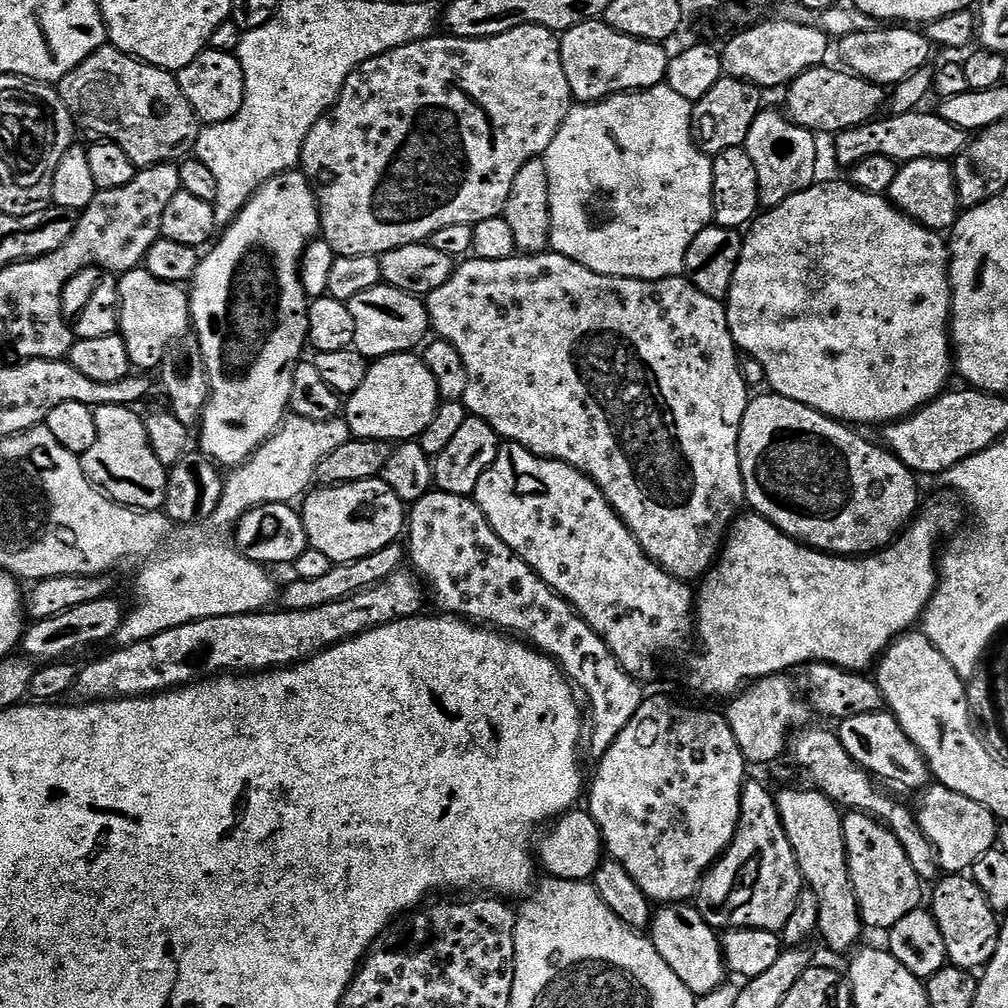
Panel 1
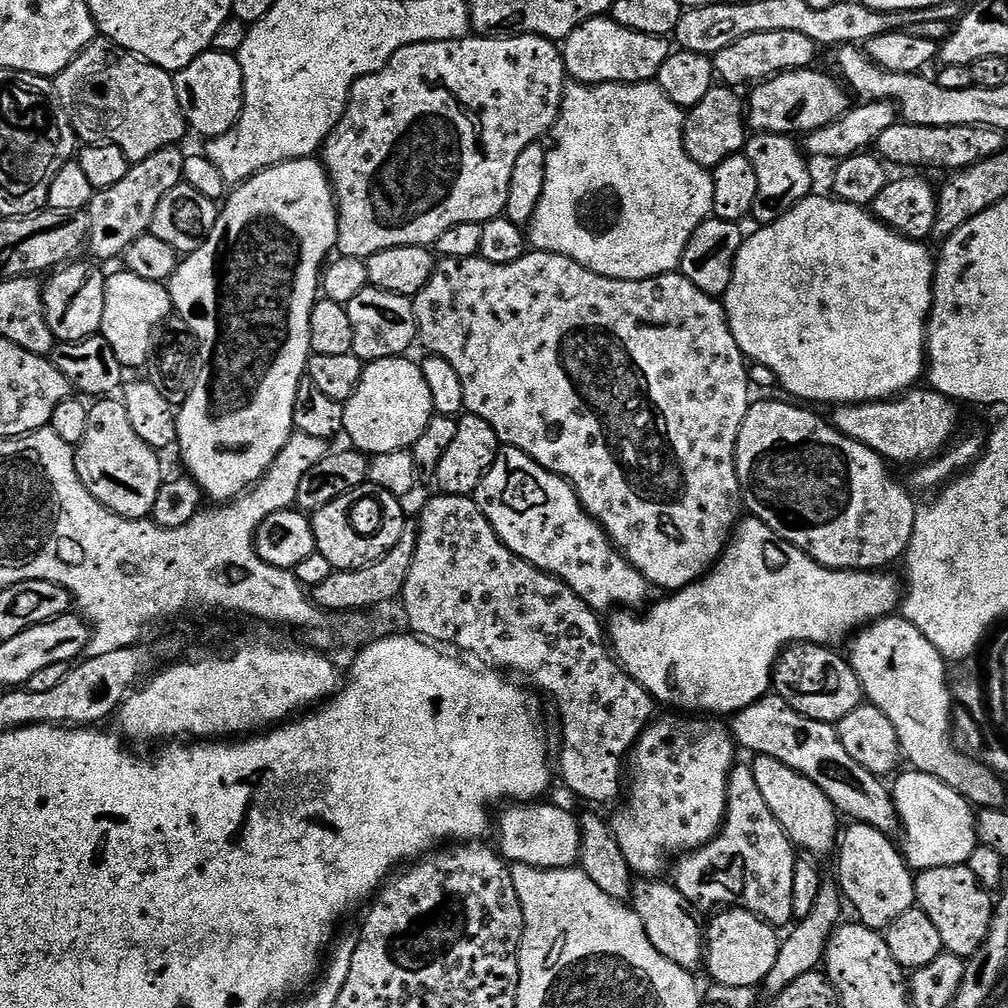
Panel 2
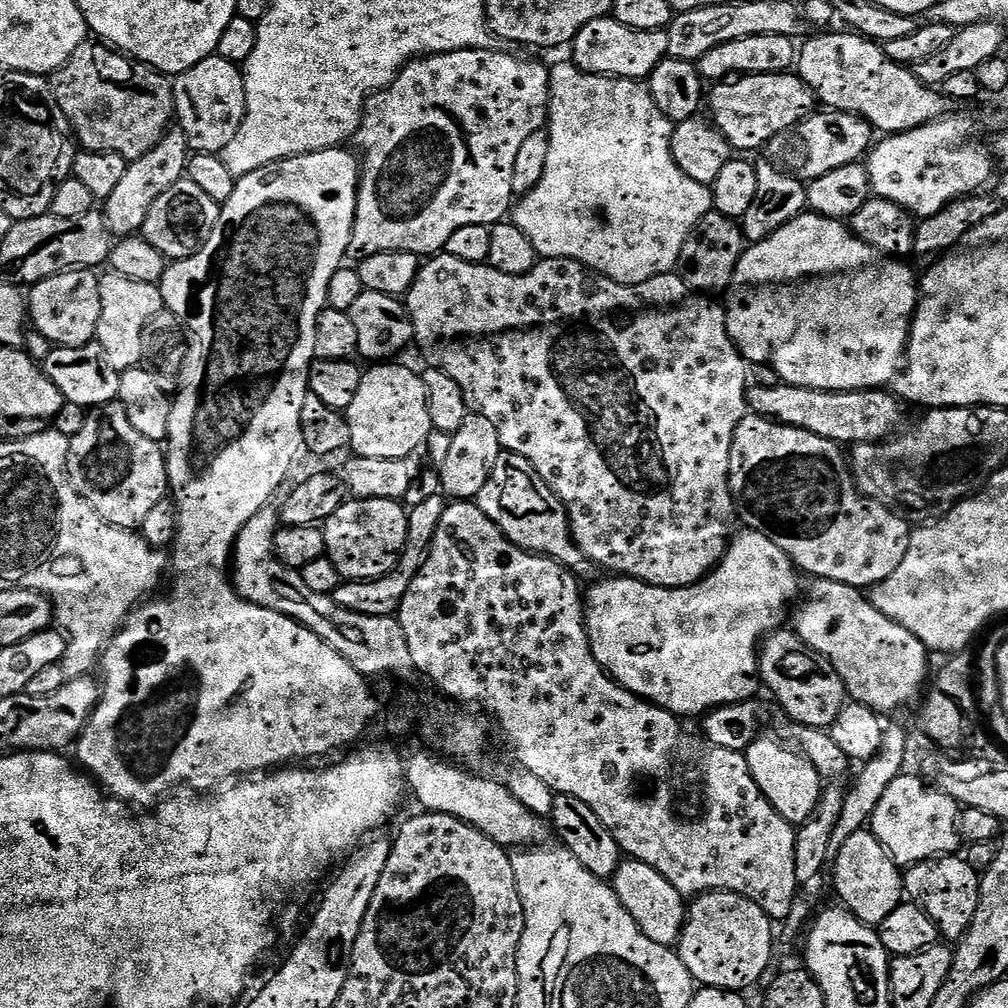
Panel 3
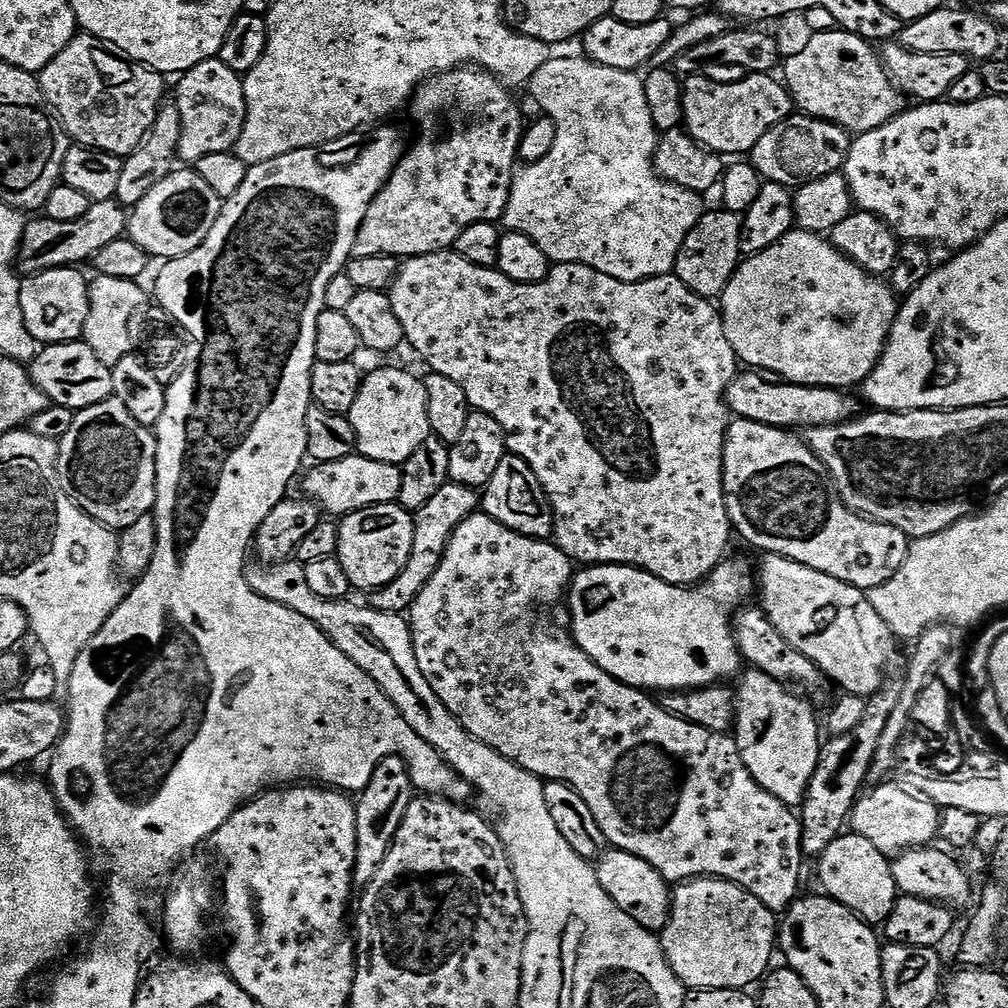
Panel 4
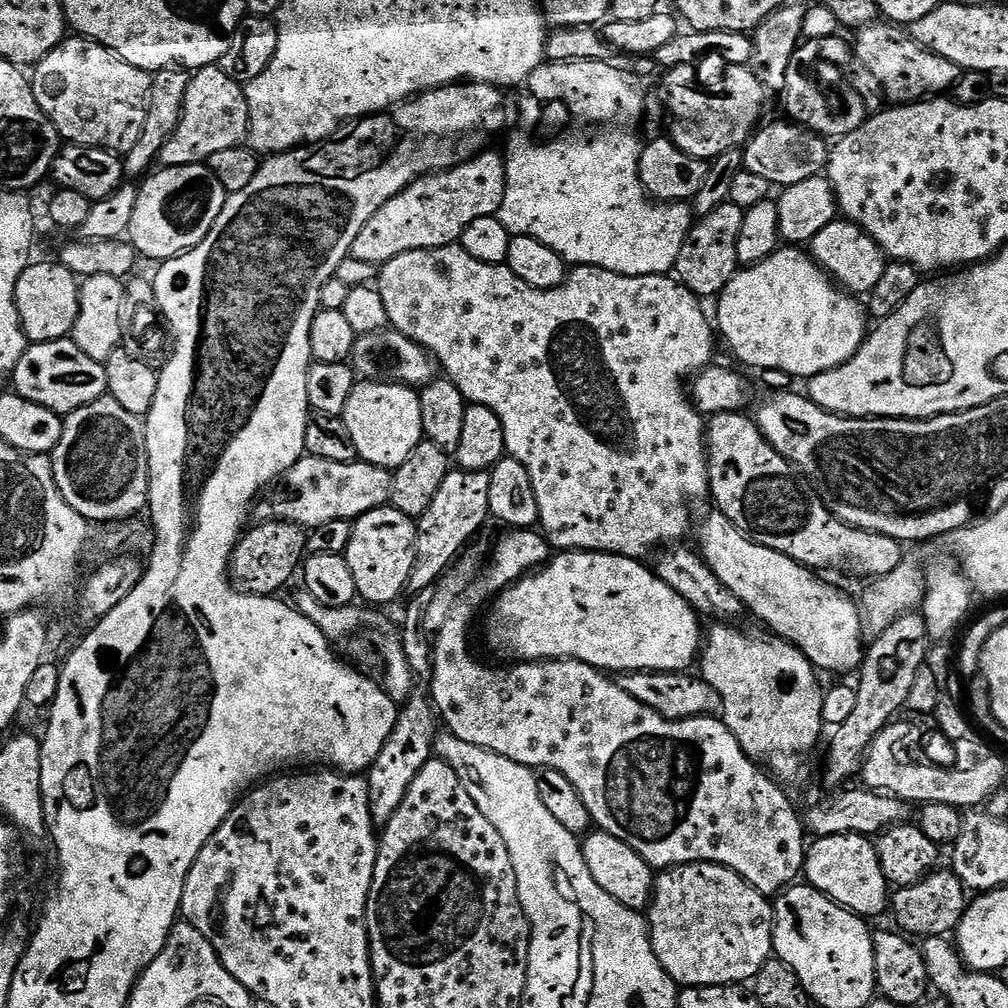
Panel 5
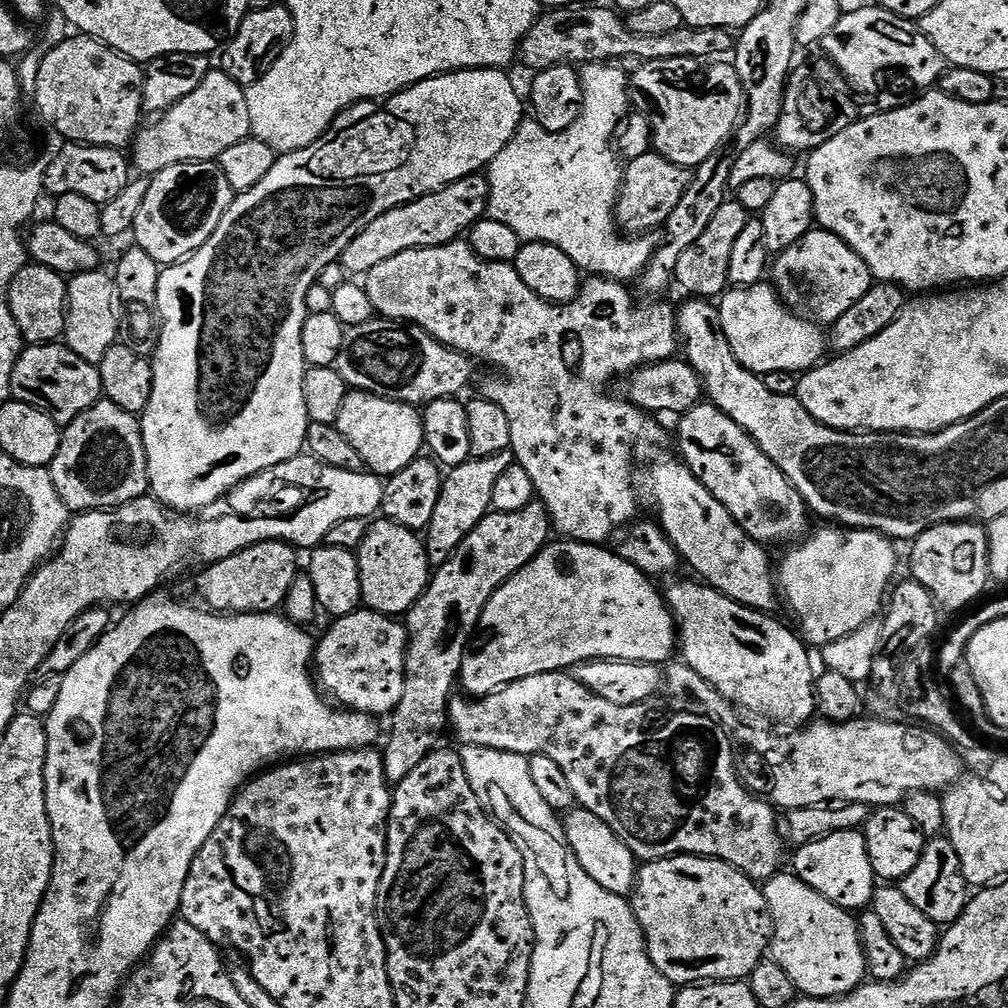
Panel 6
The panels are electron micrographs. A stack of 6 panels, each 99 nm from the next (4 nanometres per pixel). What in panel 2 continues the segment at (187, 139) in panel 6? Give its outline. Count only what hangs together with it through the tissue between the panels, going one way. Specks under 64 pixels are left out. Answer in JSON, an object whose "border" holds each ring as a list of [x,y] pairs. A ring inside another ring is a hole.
{"border":[[[206,51],[198,58],[194,58],[194,62],[190,62],[190,66],[175,73],[172,81],[174,90],[178,94],[178,106],[182,106],[182,114],[193,133],[197,132],[198,135],[204,136],[203,138],[215,138],[226,134],[240,120],[244,109],[244,79],[240,61],[233,53]]]}

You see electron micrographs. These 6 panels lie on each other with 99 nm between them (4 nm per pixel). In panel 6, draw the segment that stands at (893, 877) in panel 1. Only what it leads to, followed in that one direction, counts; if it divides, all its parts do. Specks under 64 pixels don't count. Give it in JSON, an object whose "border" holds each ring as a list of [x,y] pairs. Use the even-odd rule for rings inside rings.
{"border":[[[863,831],[835,832],[826,838],[799,845],[795,852],[796,857],[790,860],[794,875],[806,882],[806,886],[818,890],[822,898],[849,910],[864,910],[871,905],[878,881],[874,866],[870,866],[870,854],[866,854]]]}

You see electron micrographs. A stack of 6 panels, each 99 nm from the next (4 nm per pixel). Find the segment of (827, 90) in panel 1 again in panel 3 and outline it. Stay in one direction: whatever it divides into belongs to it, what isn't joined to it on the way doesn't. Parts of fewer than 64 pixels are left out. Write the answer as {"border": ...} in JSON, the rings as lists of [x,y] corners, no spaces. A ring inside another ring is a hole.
{"border":[[[791,71],[775,74],[740,74],[735,78],[713,83],[711,88],[712,93],[709,91],[706,96],[706,108],[708,106],[710,119],[717,130],[729,140],[733,149],[740,151],[741,148],[744,151],[741,153],[744,154],[752,154],[748,152],[754,151],[755,148],[763,149],[779,132],[800,124],[818,108],[816,94],[810,90],[810,86],[806,86],[799,74],[793,74]]]}

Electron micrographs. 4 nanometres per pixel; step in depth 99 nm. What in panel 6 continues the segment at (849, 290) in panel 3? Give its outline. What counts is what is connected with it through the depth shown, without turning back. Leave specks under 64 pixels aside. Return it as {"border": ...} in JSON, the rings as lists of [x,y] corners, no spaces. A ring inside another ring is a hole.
{"border":[[[761,282],[753,288],[733,287],[719,297],[718,307],[730,350],[734,350],[734,358],[746,370],[761,377],[771,372],[803,374],[825,359],[825,333],[823,336],[813,321],[789,310],[771,283]]]}

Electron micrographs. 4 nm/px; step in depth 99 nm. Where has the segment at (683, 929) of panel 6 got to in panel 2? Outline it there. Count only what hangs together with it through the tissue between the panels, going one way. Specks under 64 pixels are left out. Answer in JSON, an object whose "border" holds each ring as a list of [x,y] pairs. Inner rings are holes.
{"border":[[[728,908],[716,914],[706,924],[703,967],[708,967],[711,979],[722,986],[755,988],[763,985],[766,974],[770,974],[778,959],[781,937],[776,936],[777,929],[744,908]]]}

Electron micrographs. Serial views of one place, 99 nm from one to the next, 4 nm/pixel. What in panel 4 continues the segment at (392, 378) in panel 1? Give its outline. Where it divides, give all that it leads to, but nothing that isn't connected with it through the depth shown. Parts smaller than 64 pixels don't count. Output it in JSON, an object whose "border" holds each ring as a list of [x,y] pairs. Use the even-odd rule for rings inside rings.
{"border":[[[376,368],[360,382],[358,398],[346,414],[354,426],[356,452],[374,462],[402,466],[426,442],[432,427],[426,410],[426,386],[423,379],[400,368]]]}

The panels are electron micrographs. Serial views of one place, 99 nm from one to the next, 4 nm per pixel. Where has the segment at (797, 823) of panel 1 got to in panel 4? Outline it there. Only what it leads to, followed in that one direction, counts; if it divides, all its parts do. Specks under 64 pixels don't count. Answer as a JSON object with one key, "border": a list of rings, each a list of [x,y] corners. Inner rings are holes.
{"border":[[[746,672],[739,677],[740,685],[734,688],[734,735],[742,762],[746,762],[746,770],[750,770],[762,790],[770,790],[788,808],[799,809],[810,778],[814,778],[822,745],[822,724],[816,721],[817,709],[789,685],[770,678],[770,674]]]}

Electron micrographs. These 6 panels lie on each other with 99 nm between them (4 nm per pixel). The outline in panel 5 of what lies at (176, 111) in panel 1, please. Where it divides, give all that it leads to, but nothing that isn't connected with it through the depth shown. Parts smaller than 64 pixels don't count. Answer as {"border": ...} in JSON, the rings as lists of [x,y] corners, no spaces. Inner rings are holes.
{"border":[[[65,38],[46,58],[31,69],[30,79],[34,98],[38,98],[38,106],[54,122],[61,141],[69,145],[80,144],[83,148],[105,148],[107,152],[127,154],[142,138],[142,130],[146,126],[148,106],[152,99],[153,77],[141,68],[130,66],[130,62],[122,59],[117,52],[102,46],[96,40],[87,38]]]}

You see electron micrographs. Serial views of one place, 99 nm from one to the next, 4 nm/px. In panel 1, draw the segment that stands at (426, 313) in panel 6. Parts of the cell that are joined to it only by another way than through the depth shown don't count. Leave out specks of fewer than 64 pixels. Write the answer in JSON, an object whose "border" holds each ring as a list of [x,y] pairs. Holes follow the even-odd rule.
{"border":[[[551,250],[542,252],[539,256],[517,254],[506,258],[502,262],[486,262],[485,260],[468,258],[461,264],[464,265],[462,265],[461,268],[459,265],[459,267],[453,271],[449,280],[442,282],[442,286],[438,286],[438,290],[434,290],[428,295],[426,298],[426,307],[431,331],[433,333],[436,332],[435,335],[439,337],[439,339],[450,342],[450,346],[454,346],[454,350],[458,350],[458,354],[462,354],[462,362],[466,366],[466,394],[462,401],[464,407],[468,409],[471,415],[476,416],[479,420],[485,420],[486,423],[499,434],[501,441],[522,446],[526,451],[533,452],[536,456],[543,456],[545,460],[557,460],[563,464],[569,464],[571,468],[579,470],[583,476],[590,477],[600,488],[605,498],[608,499],[612,509],[620,515],[622,522],[630,530],[630,534],[634,534],[634,538],[640,543],[644,553],[646,553],[659,568],[666,569],[671,576],[685,582],[696,582],[703,578],[707,574],[708,569],[715,564],[716,557],[720,554],[721,547],[727,537],[729,528],[732,527],[733,520],[741,515],[742,509],[746,504],[742,470],[740,469],[740,455],[738,454],[738,438],[740,437],[742,418],[748,409],[750,387],[742,380],[742,374],[739,373],[738,349],[732,337],[730,326],[728,325],[727,307],[725,307],[721,301],[715,300],[714,298],[706,298],[706,294],[702,294],[702,290],[695,288],[683,275],[671,276],[665,280],[635,280],[634,278],[603,276],[602,274],[594,274],[594,270],[586,270],[586,266],[582,266],[578,262],[574,262],[570,258],[566,258],[562,254]]]}

